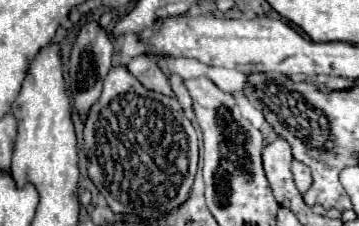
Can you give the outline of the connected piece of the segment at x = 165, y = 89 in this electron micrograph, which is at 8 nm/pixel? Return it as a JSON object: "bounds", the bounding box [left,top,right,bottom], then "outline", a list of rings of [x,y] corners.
{"bounds":[127,55,173,95],"outline":[[[137,55],[137,57],[133,57],[133,59],[127,63],[127,71],[129,71],[137,81],[141,81],[143,87],[147,87],[147,89],[151,89],[151,91],[157,91],[157,93],[163,93],[163,95],[173,95],[167,77],[161,73],[161,69],[157,67],[157,63],[155,63],[151,57],[147,57],[147,55]]]}

